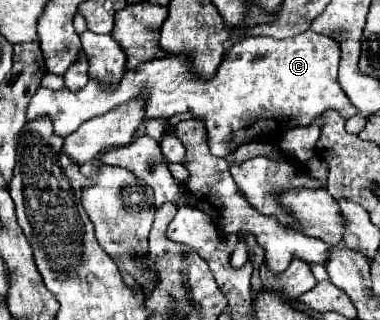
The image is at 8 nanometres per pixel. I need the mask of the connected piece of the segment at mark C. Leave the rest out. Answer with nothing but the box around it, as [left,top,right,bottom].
[27,30,355,158]

